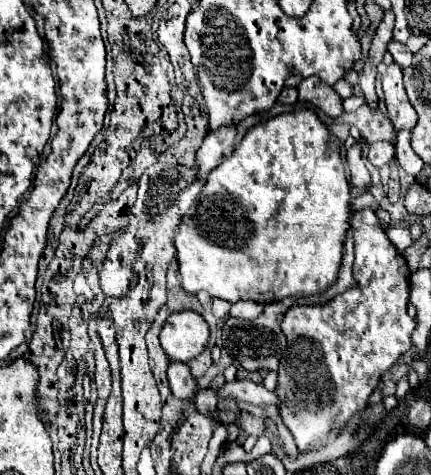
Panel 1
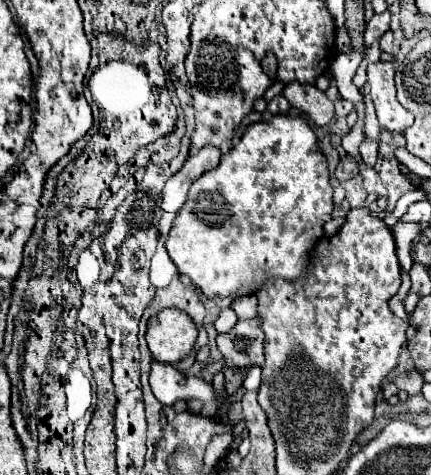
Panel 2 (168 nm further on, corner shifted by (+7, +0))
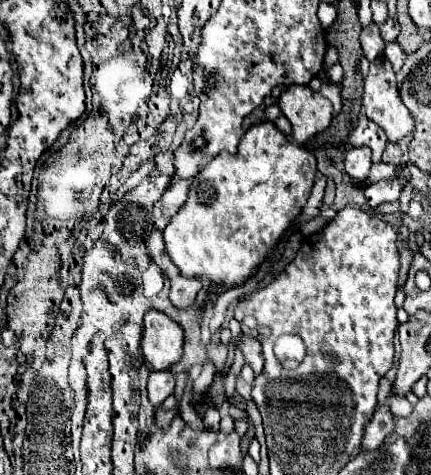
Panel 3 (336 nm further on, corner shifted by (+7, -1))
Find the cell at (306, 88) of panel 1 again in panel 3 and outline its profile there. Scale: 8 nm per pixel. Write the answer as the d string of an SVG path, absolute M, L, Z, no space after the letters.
M291 85L279 97L279 107L291 121L293 139L299 145L317 133L323 133L333 119L331 101L317 91L311 91L307 85Z

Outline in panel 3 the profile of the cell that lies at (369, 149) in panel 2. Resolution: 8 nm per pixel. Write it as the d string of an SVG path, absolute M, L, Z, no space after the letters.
M351 147L345 153L345 171L353 179L367 179L371 167L371 149L369 147Z

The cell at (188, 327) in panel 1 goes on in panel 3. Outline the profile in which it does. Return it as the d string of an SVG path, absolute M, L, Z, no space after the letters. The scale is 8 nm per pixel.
M147 311L141 333L141 355L153 371L169 369L183 355L183 329L161 311Z

